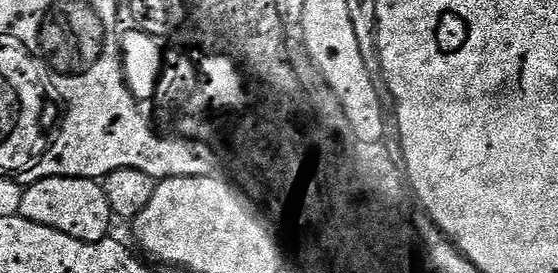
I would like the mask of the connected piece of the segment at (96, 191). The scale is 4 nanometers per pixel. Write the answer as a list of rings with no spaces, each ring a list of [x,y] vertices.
[[[73,176],[42,178],[38,182],[27,185],[22,194],[19,215],[30,222],[50,226],[62,234],[70,234],[70,238],[78,238],[82,242],[109,239],[111,232],[108,231],[114,223],[110,202],[106,202],[103,183]]]

